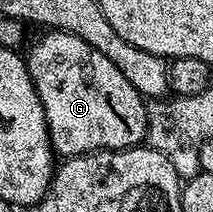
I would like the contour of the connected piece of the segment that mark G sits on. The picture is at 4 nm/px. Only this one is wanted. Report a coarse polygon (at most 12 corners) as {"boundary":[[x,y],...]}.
{"boundary":[[81,36],[25,54],[64,159],[147,136],[143,95]]}

